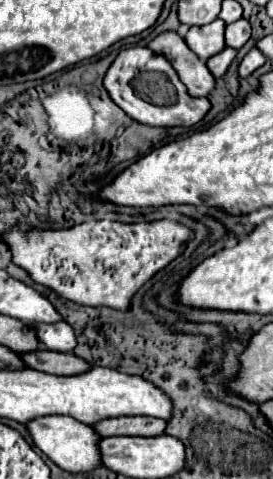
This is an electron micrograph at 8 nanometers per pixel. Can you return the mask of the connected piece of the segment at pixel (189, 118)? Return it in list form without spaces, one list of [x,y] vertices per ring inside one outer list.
[[[133,46],[121,50],[111,68],[105,74],[103,86],[107,88],[113,102],[133,120],[147,126],[193,126],[197,124],[211,108],[207,98],[193,98],[187,94],[185,84],[179,80],[173,66],[167,58],[155,54],[147,46]]]

